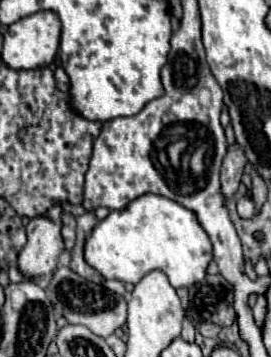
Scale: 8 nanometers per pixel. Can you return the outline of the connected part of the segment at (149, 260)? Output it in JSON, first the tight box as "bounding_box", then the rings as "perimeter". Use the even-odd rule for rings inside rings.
{"bounding_box":[83,194,211,288],"perimeter":[[[143,194],[133,202],[129,202],[123,210],[111,210],[107,218],[99,220],[85,240],[83,254],[87,264],[95,268],[99,274],[103,274],[107,280],[113,278],[113,280],[137,284],[141,276],[145,276],[147,272],[161,270],[167,274],[173,288],[181,288],[181,286],[189,288],[197,280],[201,280],[201,276],[205,276],[207,264],[211,260],[211,240],[207,232],[197,224],[197,216],[193,216],[193,212],[189,212],[187,208],[165,196]]]}

